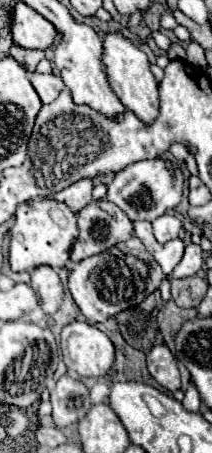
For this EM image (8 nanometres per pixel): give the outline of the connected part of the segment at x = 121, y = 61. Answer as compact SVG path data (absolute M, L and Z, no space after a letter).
M107 33L103 39L103 63L107 67L109 83L117 93L117 97L121 99L121 103L129 111L133 111L143 123L151 125L159 115L159 91L147 55L141 49L137 49L127 37L119 33Z

